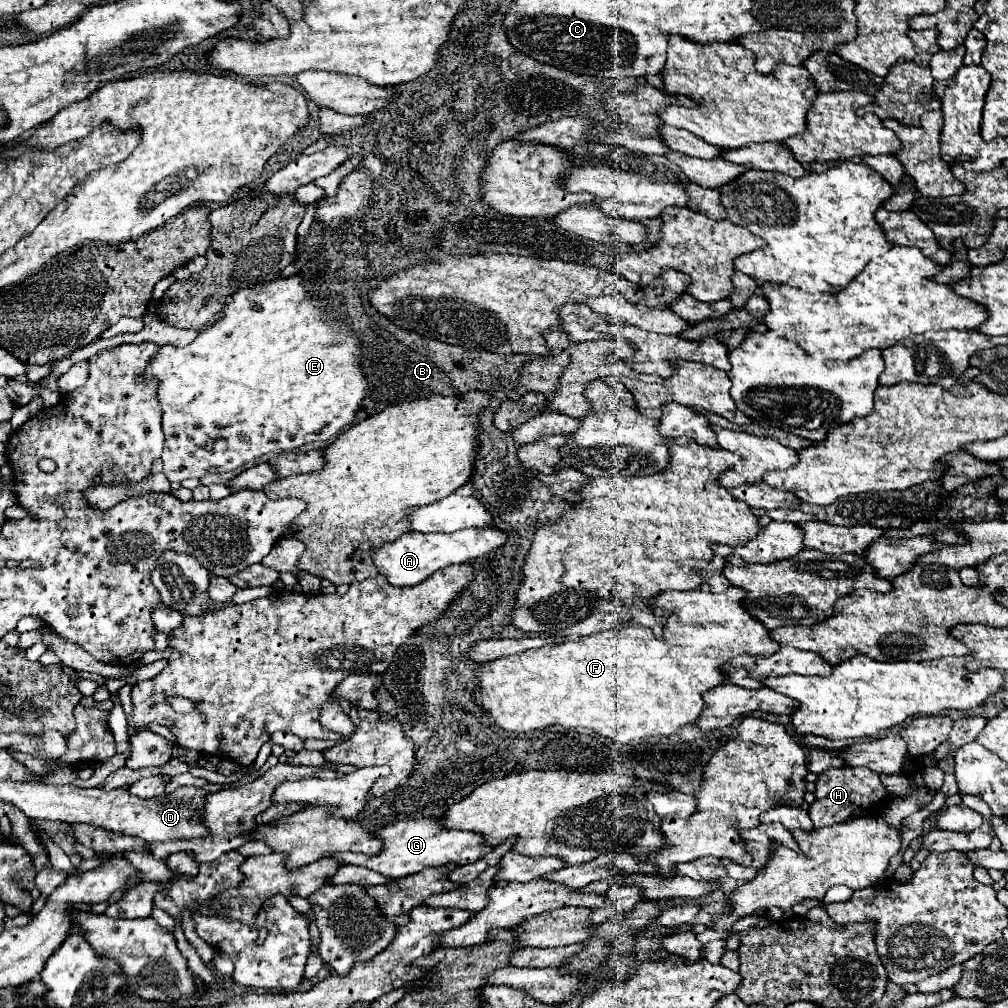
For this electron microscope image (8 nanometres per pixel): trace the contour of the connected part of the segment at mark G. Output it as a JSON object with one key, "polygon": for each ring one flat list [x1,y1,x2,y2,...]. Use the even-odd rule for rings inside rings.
{"polygon":[[416,819,416,821,400,821,388,827,382,827,376,831,376,835,384,841,384,849,376,857,360,855,360,853,340,853,334,857,340,857,340,861,348,865,366,867,372,871,378,871,390,879,406,877,420,873,426,867,440,867,440,865,466,865,472,861,478,861,480,857,486,857,492,847,486,843,486,839,480,833,472,831,458,831,458,829,446,829,436,819]]}

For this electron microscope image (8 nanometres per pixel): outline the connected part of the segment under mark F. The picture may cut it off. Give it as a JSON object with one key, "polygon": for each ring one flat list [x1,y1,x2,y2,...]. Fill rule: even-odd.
{"polygon":[[730,587,726,593,714,595,714,593,706,593,706,591,664,591,660,593,660,597,654,597,650,601,654,613,660,615,668,615,668,625,664,629,664,637,654,637,654,633,646,627,638,627,638,625,624,625,622,629,610,629,604,633,596,633,596,635,588,635,588,637,580,637,578,641,564,641,560,645,548,645,548,647,540,647,536,651,528,651,528,653,520,653,520,655,510,655,510,657,502,657,496,659,492,663,484,663,482,669,478,671,478,679,480,679,480,695,476,697,476,701,490,713,492,721,506,729,506,731,516,731,516,733,528,733,534,729,542,729,548,725,562,725,562,727,584,727,584,729,592,729,594,733,608,737,612,741,618,743,630,743,632,739,644,739,644,737,668,737,672,733,676,733,678,729,682,729,684,725,694,723,700,717,700,711,704,709,704,699,702,695,710,689,714,689,716,685,722,685,726,681,726,673,722,669,722,665,726,663,724,659,732,659,738,655,752,655,752,657,770,657,772,653,776,653,776,649,780,647,772,637,770,631,754,617,748,613,748,609,744,607,744,599,746,593,740,587]]}

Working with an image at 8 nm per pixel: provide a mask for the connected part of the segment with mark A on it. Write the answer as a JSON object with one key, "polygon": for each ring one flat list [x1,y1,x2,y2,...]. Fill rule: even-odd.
{"polygon":[[496,527,492,529,462,529,456,533,406,533,404,537,398,537,398,541,388,543,380,547,374,553,374,563,380,569,382,575,386,575,388,583,398,587,418,585,420,581,428,579,436,571,456,565,456,563,468,563,476,557,482,557,486,553,492,553,508,543,508,535]]}

